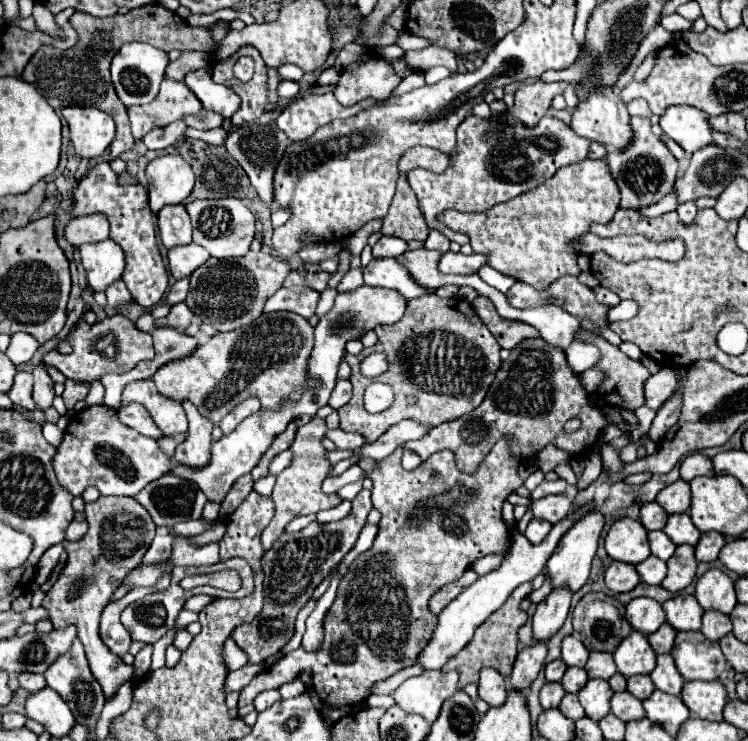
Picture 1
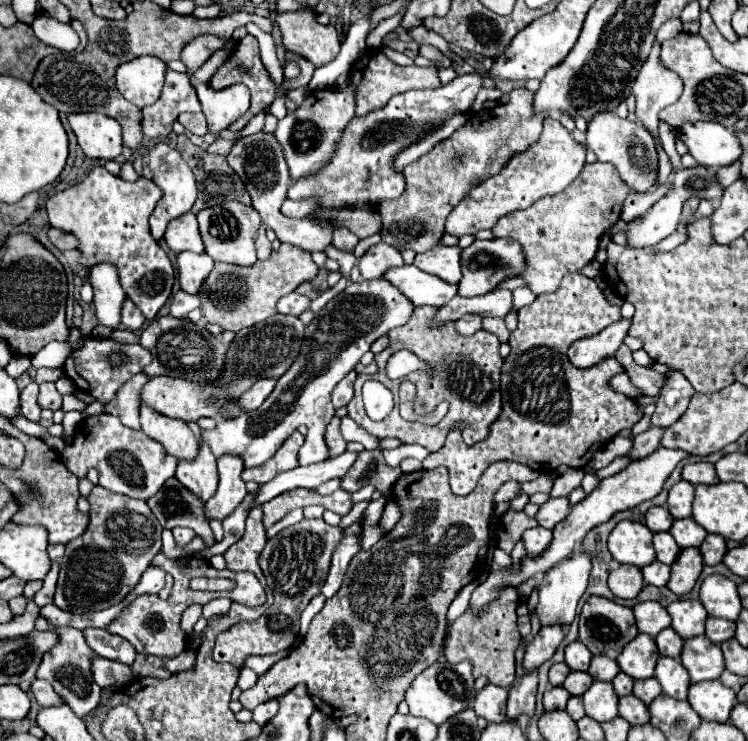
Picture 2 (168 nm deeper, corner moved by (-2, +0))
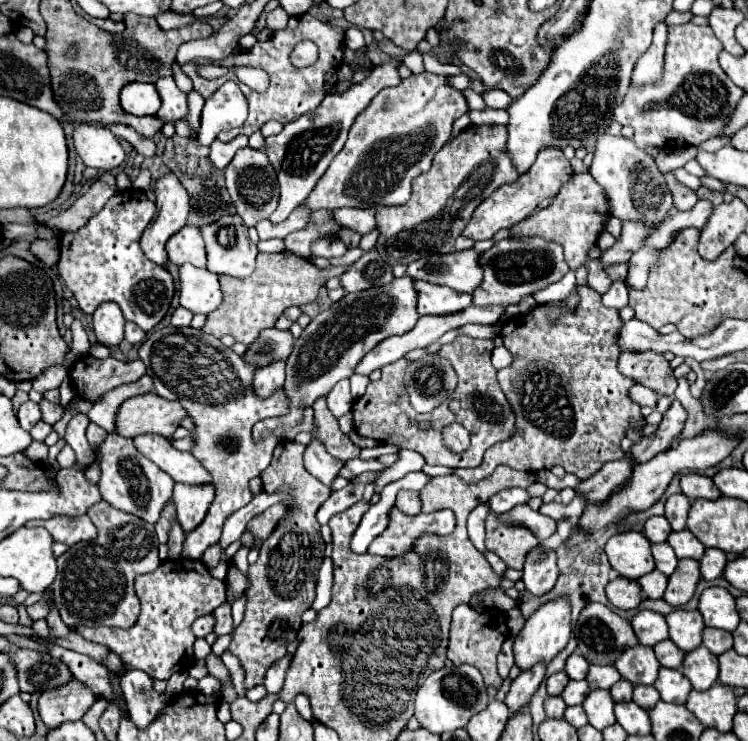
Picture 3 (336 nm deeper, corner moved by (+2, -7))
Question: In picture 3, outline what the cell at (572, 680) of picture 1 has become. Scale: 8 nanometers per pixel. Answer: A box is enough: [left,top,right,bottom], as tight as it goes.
[562,681,590,705]

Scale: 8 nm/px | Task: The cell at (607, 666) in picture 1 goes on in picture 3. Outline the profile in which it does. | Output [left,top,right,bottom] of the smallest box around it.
[586,665,620,689]

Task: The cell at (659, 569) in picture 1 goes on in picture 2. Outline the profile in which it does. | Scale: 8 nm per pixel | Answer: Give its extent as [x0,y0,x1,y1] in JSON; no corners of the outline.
[642,562,670,586]

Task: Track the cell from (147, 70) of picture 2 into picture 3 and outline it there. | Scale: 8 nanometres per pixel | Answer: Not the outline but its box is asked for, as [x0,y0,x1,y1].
[120,83,160,115]

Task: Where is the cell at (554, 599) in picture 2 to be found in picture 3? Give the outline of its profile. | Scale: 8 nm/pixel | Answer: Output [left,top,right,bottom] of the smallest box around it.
[514,595,572,671]

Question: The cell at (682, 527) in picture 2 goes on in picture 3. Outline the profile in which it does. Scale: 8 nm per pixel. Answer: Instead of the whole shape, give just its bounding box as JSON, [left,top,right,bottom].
[668,531,704,559]

